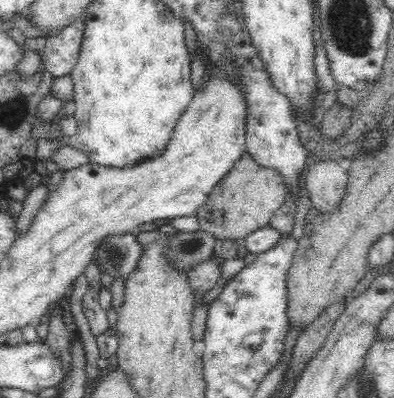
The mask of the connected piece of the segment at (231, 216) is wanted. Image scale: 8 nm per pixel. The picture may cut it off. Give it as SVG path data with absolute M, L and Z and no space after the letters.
M246 151L213 187L206 203L194 215L201 231L213 235L216 240L233 239L241 242L252 231L269 225L275 212L286 203L287 193L283 176L273 168L261 167Z

